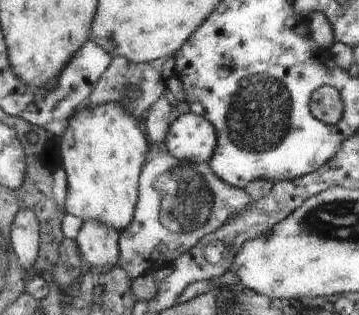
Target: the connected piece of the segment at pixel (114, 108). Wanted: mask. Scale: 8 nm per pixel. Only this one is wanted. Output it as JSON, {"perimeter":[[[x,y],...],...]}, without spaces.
{"perimeter":[[[101,104],[79,110],[65,136],[58,139],[62,164],[69,174],[69,196],[66,210],[85,221],[99,220],[121,233],[133,222],[140,203],[140,178],[153,147],[150,145],[145,121],[125,110],[123,104]]]}

